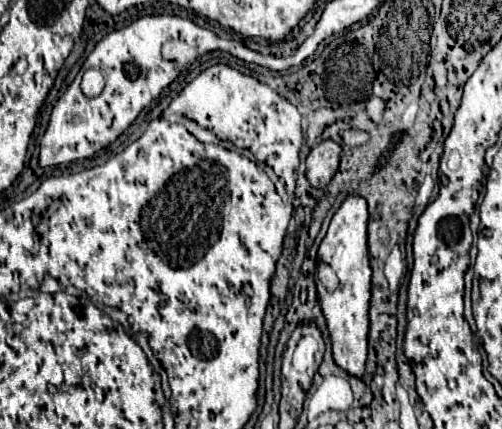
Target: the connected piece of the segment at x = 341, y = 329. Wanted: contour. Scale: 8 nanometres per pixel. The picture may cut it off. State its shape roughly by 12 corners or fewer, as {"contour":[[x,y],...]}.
{"contour":[[349,194],[319,260],[317,294],[339,368],[365,372],[371,268],[367,202]]}

